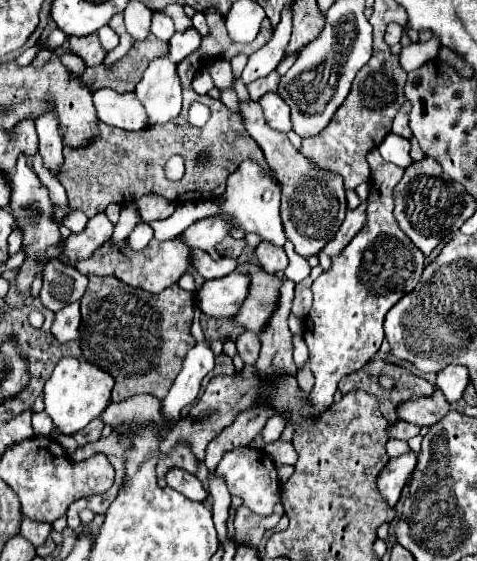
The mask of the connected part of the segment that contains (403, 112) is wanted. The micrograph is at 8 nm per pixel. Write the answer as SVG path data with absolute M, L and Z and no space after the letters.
M408 101L400 107L400 111L396 113L394 117L394 123L392 123L392 133L400 135L400 137L406 137L406 139L412 139L412 131L408 127L408 113L410 113L410 105Z

